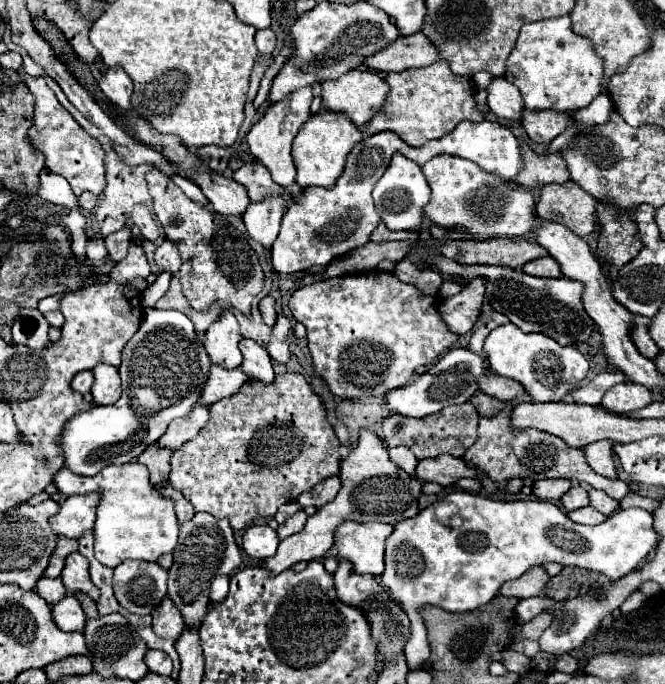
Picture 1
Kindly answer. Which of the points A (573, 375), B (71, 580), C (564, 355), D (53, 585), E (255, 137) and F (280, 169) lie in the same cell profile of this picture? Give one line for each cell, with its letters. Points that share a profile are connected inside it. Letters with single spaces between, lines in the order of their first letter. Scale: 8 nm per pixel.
A C
B
D
E F

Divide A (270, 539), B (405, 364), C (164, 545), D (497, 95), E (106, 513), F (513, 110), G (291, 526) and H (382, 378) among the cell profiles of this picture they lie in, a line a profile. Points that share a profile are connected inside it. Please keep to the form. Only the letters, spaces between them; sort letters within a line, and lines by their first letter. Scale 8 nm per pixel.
A
B H
C E
D F
G

